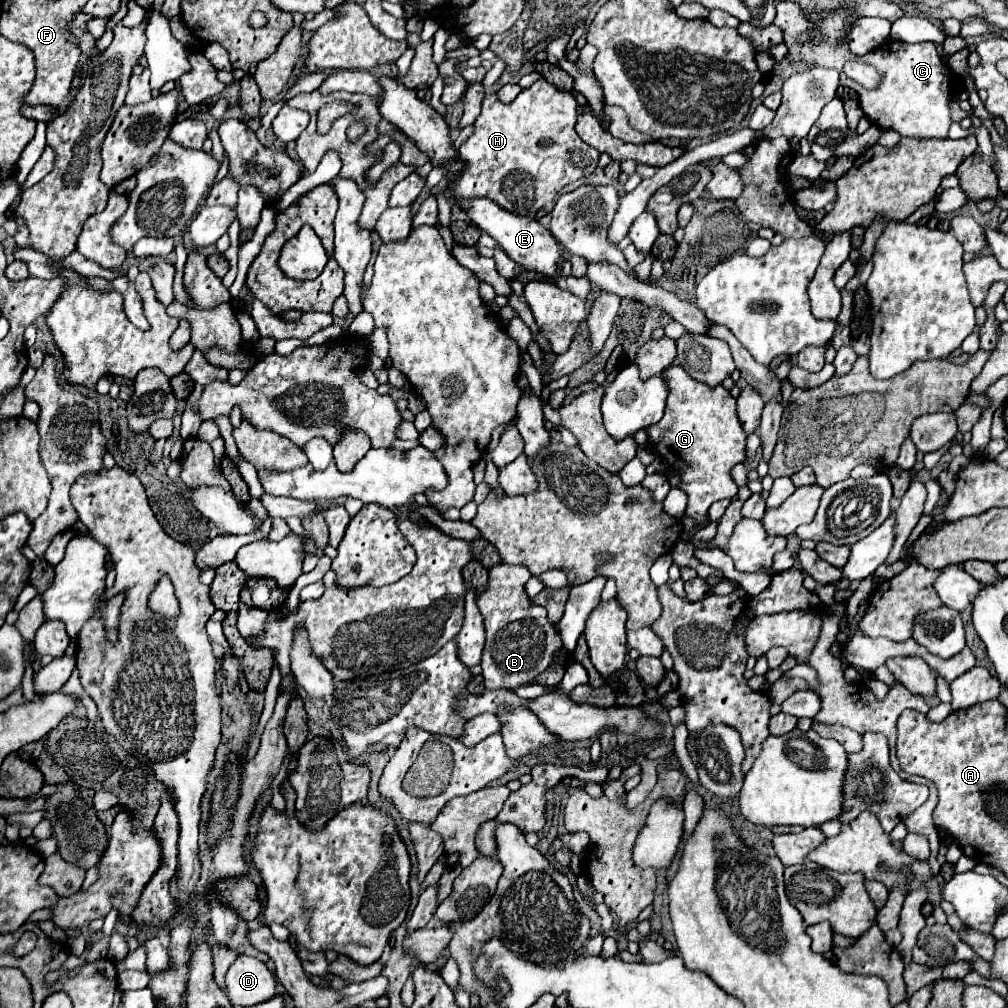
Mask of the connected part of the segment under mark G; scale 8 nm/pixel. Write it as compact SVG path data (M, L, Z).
M681 366L667 368L661 378L667 384L667 408L663 418L647 428L649 442L661 458L681 476L679 488L689 496L685 516L695 520L695 526L709 524L707 510L721 498L733 498L737 484L731 478L731 468L745 462L745 432L735 414L735 398L721 384L711 388L693 380Z

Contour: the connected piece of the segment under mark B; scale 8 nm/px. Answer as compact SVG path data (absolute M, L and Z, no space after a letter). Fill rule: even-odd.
M495 564L495 566L489 568L489 580L487 580L485 590L477 594L477 606L483 614L485 630L487 630L487 642L485 642L485 650L483 650L481 668L483 668L485 688L489 688L489 690L525 686L525 684L533 682L543 670L547 670L551 666L551 660L553 660L555 652L561 652L563 656L567 654L567 650L561 644L561 638L559 638L557 630L553 626L549 626L549 622L547 622L545 608L535 606L529 600L529 596L525 594L523 586L529 578L531 578L531 574L529 574L529 570L525 570L525 566Z

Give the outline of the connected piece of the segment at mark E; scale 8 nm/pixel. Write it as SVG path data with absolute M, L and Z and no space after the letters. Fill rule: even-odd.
M471 198L471 200L461 200L457 202L457 206L467 212L469 220L475 222L481 230L485 230L493 240L499 242L499 246L505 250L505 254L515 260L519 266L523 266L525 270L537 272L545 278L551 278L557 270L557 262L561 258L561 250L555 242L555 238L551 236L551 232L541 226L535 218L529 216L519 216L513 212L503 210L501 206L497 206L493 200L489 198Z

